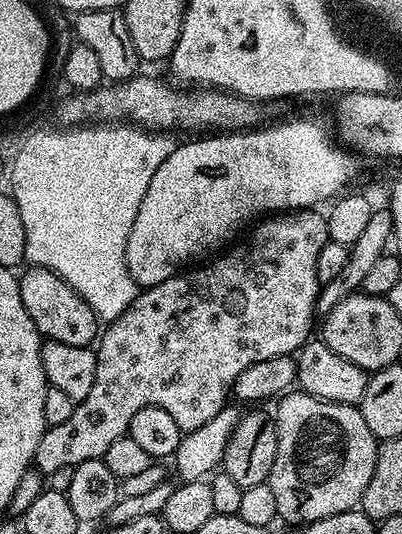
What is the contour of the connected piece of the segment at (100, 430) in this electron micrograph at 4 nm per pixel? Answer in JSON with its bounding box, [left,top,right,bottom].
[34,208,329,478]

